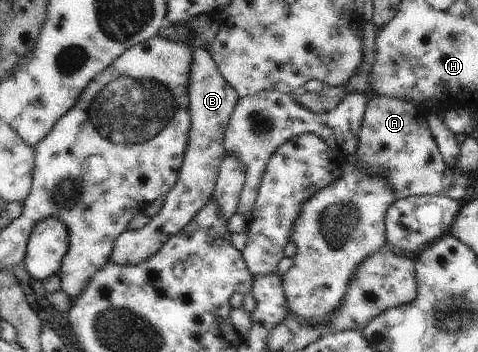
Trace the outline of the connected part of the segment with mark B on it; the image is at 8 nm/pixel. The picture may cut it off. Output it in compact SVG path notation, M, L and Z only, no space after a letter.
M196 45L192 51L188 85L188 110L191 118L187 149L177 181L164 195L164 202L147 225L125 230L115 241L110 260L120 266L136 266L153 257L214 195L223 157L225 132L239 101L238 93L225 81L206 46Z

